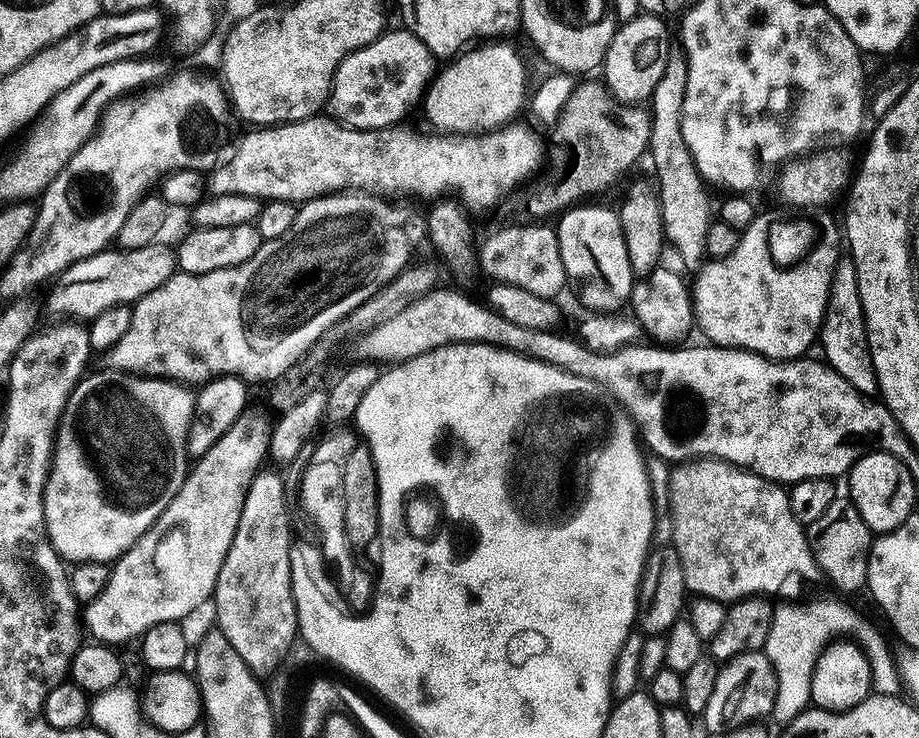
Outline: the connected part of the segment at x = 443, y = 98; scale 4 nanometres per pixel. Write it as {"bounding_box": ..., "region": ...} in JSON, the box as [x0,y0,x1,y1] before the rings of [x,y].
{"bounding_box":[423,40,528,134],"region":[[[496,40],[493,44],[484,44],[481,48],[469,47],[461,51],[455,58],[449,59],[448,64],[432,80],[432,85],[423,93],[424,112],[428,120],[437,128],[440,134],[481,134],[489,130],[499,129],[513,119],[520,107],[525,107],[524,83],[528,76],[524,73],[524,60],[520,52],[512,44],[504,40]]]}

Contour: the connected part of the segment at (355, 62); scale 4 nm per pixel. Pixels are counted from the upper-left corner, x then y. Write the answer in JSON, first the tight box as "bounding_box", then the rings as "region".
{"bounding_box":[330,31,422,130],"region":[[[399,31],[393,34],[392,40],[388,34],[381,35],[379,40],[373,40],[366,48],[354,50],[337,65],[330,81],[330,93],[332,92],[332,112],[341,125],[361,130],[387,129],[384,127],[398,119],[409,106],[412,92],[421,91],[419,82],[412,80],[412,67],[420,60],[422,46],[411,31]]]}

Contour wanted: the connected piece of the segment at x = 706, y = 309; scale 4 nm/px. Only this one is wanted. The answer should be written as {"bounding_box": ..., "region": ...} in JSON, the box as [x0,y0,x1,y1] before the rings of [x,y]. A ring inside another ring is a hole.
{"bounding_box":[631,214,838,362],"region":[[[758,214],[758,222],[749,219],[745,223],[743,232],[739,233],[734,250],[730,254],[713,259],[711,262],[705,263],[700,271],[695,273],[694,280],[696,285],[692,288],[692,304],[688,301],[688,288],[684,285],[685,280],[681,273],[671,272],[663,266],[657,266],[647,273],[646,278],[640,278],[635,281],[631,299],[636,300],[635,317],[638,319],[640,326],[648,333],[648,331],[656,336],[657,341],[672,342],[674,338],[680,338],[688,332],[688,319],[692,316],[692,308],[696,311],[696,320],[700,323],[700,328],[709,336],[713,345],[722,348],[741,348],[743,352],[756,352],[759,356],[764,356],[768,360],[777,362],[792,362],[795,356],[800,356],[808,347],[817,343],[820,335],[820,326],[824,322],[824,309],[828,306],[828,291],[831,290],[831,282],[833,273],[838,268],[838,253],[832,249],[832,246],[824,246],[824,250],[818,250],[816,254],[808,256],[808,264],[800,264],[794,266],[790,274],[780,274],[772,272],[772,268],[782,270],[782,266],[778,268],[778,262],[772,262],[772,252],[764,250],[764,226],[770,226],[770,219],[767,215]],[[760,288],[768,288],[770,294],[770,306],[768,312],[772,312],[774,316],[764,316],[764,320],[756,320],[756,316],[752,312],[748,312],[748,302],[752,302],[752,290]],[[800,328],[804,331],[804,337],[799,340],[796,335],[799,334]]]}

